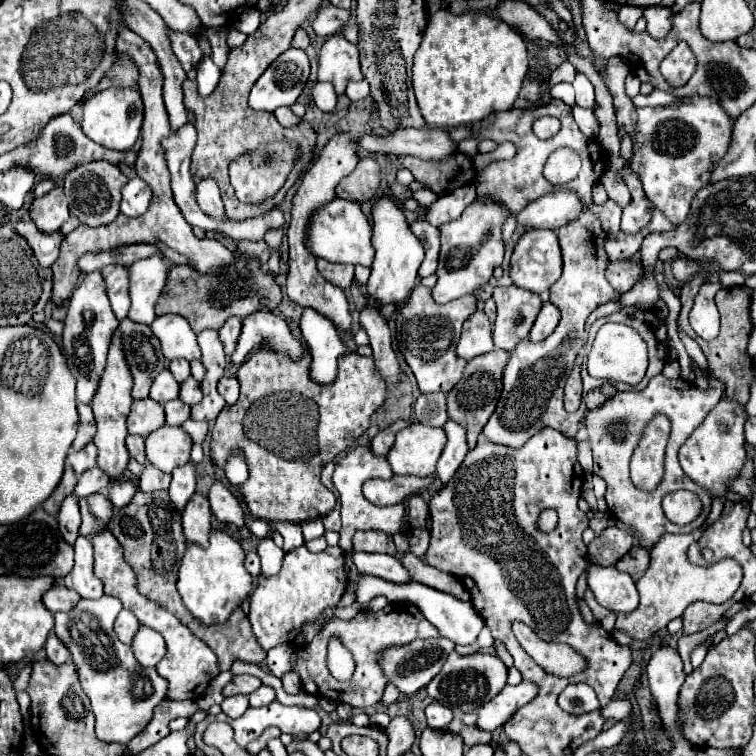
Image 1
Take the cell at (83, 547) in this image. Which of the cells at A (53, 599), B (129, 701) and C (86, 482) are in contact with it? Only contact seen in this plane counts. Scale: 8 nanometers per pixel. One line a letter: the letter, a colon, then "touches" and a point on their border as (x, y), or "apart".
A: touches (71, 588)
B: touches (93, 599)
C: apart

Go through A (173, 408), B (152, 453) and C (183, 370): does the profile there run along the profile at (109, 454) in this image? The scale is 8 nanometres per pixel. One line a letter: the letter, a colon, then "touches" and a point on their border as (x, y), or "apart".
A: apart
B: apart
C: apart

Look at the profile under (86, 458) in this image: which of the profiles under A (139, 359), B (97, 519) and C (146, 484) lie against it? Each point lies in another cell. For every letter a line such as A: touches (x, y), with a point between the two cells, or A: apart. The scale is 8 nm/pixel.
A: apart
B: apart
C: apart

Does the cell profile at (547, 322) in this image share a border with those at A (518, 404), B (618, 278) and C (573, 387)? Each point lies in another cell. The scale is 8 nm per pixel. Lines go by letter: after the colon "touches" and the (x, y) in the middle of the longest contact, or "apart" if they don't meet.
A: touches (554, 328)
B: apart
C: apart

